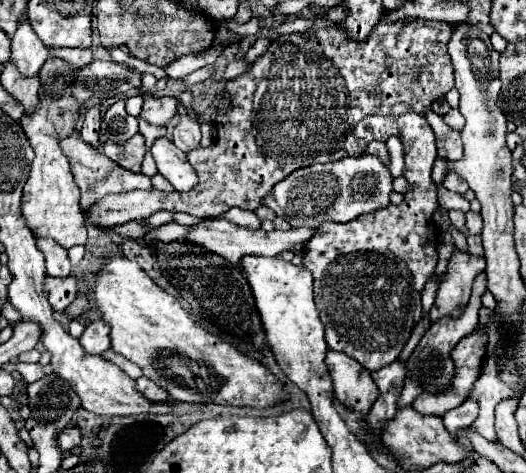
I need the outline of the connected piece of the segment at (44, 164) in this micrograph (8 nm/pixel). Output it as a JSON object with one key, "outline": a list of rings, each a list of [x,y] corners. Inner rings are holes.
{"outline":[[[49,58],[39,72],[41,88],[39,88],[39,104],[33,116],[23,116],[19,120],[29,144],[35,152],[35,160],[31,164],[29,180],[23,188],[21,210],[23,218],[29,228],[37,236],[49,236],[57,240],[63,248],[71,248],[75,244],[85,244],[87,230],[85,230],[85,214],[81,214],[79,206],[79,188],[71,174],[69,158],[59,148],[59,142],[77,130],[79,114],[83,104],[73,98],[73,82],[79,68],[71,66],[61,58]]]}

